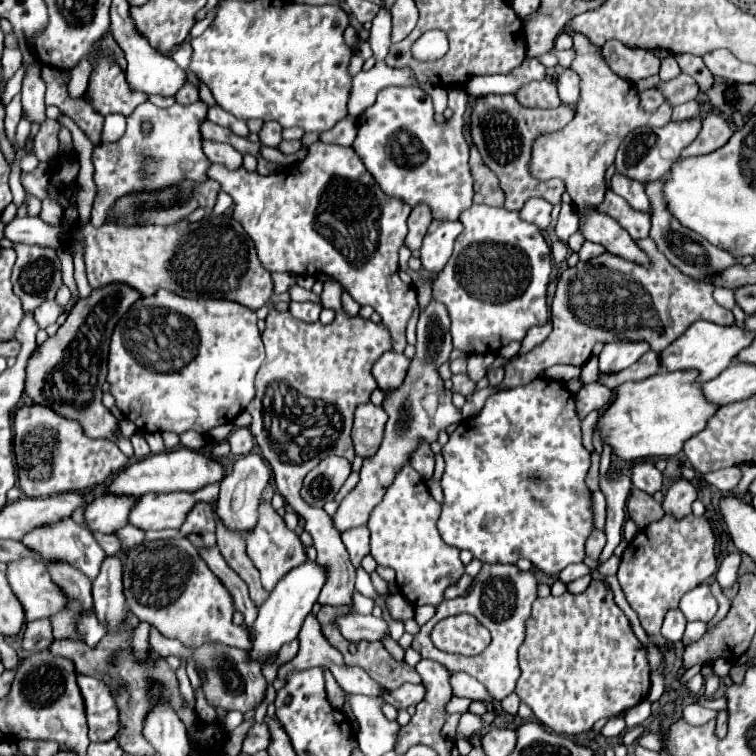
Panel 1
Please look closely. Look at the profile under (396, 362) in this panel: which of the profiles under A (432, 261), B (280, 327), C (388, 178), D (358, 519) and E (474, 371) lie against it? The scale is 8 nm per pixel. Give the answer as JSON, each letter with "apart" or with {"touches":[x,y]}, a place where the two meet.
{"A":"apart","B":{"touches":[373,366]},"C":"apart","D":{"touches":[403,382]},"E":"apart"}

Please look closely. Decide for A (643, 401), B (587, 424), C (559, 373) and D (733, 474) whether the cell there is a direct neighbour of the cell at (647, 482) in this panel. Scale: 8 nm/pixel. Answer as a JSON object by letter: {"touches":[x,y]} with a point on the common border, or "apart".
{"A":{"touches":[643,459]},"B":"apart","C":"apart","D":"apart"}

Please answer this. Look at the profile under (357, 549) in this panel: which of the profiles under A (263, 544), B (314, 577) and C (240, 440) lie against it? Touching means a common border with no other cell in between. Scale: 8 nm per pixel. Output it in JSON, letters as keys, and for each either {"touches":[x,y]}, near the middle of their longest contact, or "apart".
{"A":"apart","B":"apart","C":"apart"}

